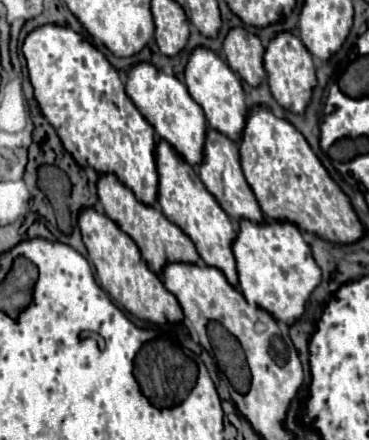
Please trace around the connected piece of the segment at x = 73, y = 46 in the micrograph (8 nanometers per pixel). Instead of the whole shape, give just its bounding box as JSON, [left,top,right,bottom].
[23,24,157,204]

